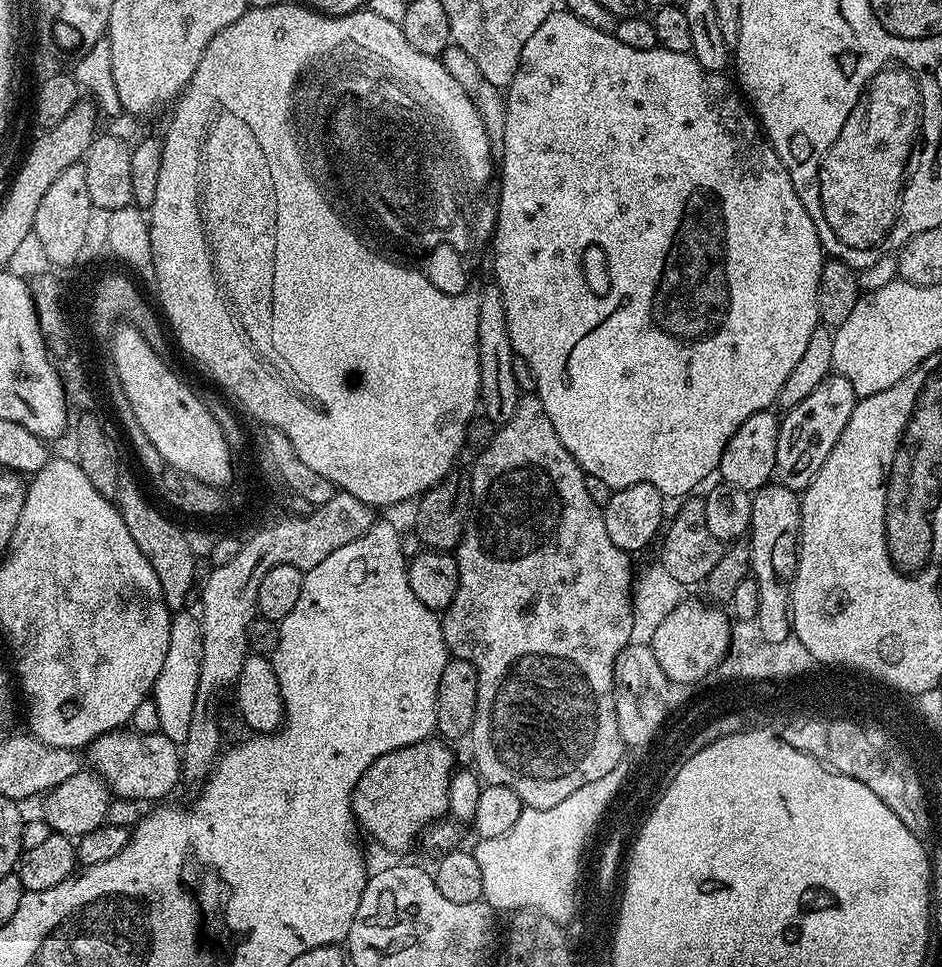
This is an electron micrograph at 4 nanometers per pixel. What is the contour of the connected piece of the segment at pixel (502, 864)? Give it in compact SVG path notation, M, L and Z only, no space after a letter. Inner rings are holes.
M615 768L610 770L610 774L598 778L598 782L590 782L570 798L565 798L563 802L558 802L558 806L549 808L529 808L525 807L521 811L518 822L506 830L506 834L498 834L494 838L477 839L474 855L478 862L479 869L482 870L482 890L483 899L489 909L501 908L507 914L515 914L525 910L538 912L546 918L560 918L564 914L566 888L575 880L575 866L577 853L580 853L580 844L583 844L584 836L592 826L592 821L600 816L601 809L604 808L605 801L612 796L616 787L621 782L622 770Z

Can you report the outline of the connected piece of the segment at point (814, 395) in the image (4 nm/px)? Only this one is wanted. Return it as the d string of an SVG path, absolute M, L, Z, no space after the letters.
M837 374L827 376L798 406L783 413L778 430L778 454L776 455L775 479L784 484L791 492L799 493L822 470L822 462L830 458L830 450L842 438L846 422L854 410L858 397L850 382Z

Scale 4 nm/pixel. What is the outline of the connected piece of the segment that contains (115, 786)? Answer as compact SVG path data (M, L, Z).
M117 730L102 734L86 748L86 760L91 771L107 782L117 797L160 802L172 792L172 787L182 780L182 760L172 756L174 745L170 738L156 733L138 733Z

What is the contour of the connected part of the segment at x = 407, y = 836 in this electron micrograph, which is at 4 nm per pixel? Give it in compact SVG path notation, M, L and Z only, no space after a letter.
M440 738L419 740L417 744L402 746L390 754L382 754L358 778L352 791L352 815L357 825L364 828L388 852L404 852L429 826L437 823L448 811L448 787L456 760L452 757L449 745Z

